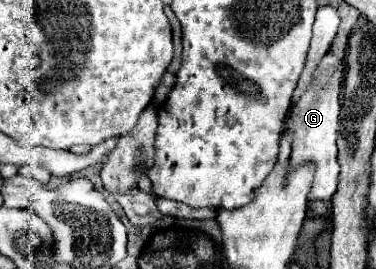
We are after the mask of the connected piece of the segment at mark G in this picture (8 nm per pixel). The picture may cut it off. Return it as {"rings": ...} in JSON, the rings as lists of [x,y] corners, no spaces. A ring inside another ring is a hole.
{"rings":[[[327,53],[319,67],[315,69],[313,81],[309,89],[303,93],[299,103],[293,107],[293,111],[287,115],[285,131],[293,133],[293,155],[291,155],[291,167],[299,167],[305,163],[315,163],[315,179],[309,193],[309,201],[321,199],[331,201],[335,189],[337,189],[337,177],[339,177],[339,163],[337,163],[337,131],[339,131],[339,93],[341,93],[341,81],[347,73],[347,65],[343,59],[339,59],[335,53]]]}

